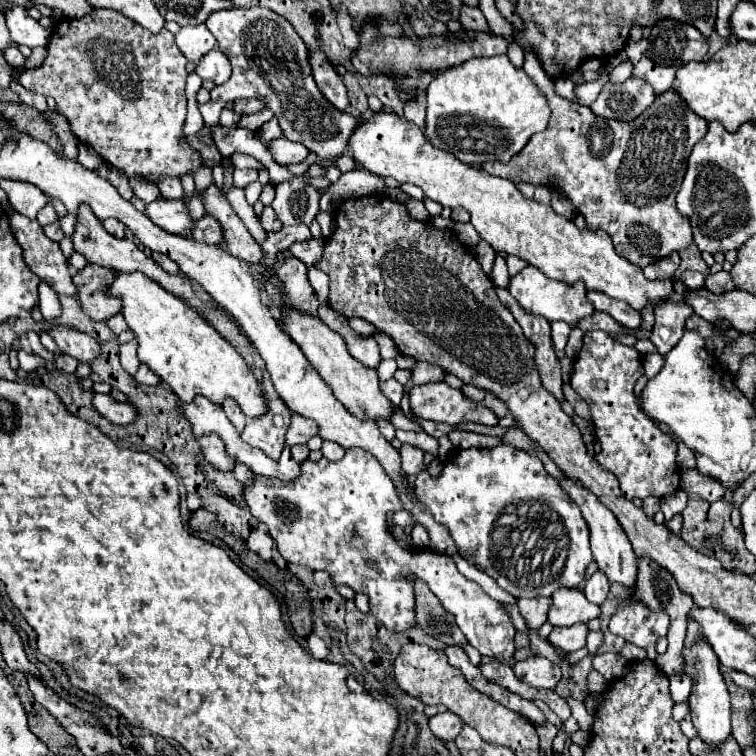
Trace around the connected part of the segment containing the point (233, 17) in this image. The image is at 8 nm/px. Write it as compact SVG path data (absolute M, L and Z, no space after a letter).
M261 6L231 8L213 12L205 24L217 38L219 48L229 56L233 64L233 74L223 86L211 90L211 100L207 104L199 106L205 120L203 130L199 130L197 134L199 142L209 146L215 144L209 128L219 124L219 112L229 100L259 98L271 102L269 108L275 112L283 134L289 140L309 148L321 160L335 160L347 152L349 136L357 128L359 118L335 110L333 104L319 92L311 76L307 46L303 44L295 28L291 28L291 24L283 20L283 16Z

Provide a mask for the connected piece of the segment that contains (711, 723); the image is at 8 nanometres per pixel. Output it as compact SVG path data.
M701 638L693 646L683 646L683 662L685 662L683 672L693 680L693 690L689 696L693 724L705 742L721 744L731 734L731 708L729 708L727 684L723 680L723 674L719 672L719 658L715 656L707 640Z

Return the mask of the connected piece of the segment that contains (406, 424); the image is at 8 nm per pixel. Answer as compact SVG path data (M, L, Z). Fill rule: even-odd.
M395 410L395 414L391 416L391 424L397 430L411 430L411 432L423 432L423 426L419 426L419 422L409 420L401 410Z

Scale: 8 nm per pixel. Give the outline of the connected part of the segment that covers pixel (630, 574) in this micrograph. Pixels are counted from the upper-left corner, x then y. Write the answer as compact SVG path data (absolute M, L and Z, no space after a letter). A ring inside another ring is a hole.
M565 478L565 480L559 480L559 484L571 496L571 500L581 508L583 518L589 524L591 550L593 550L595 562L607 574L609 582L619 582L619 584L631 588L633 590L631 595L633 595L637 581L637 556L635 556L635 552L633 552L633 548L627 540L627 534L619 528L619 522L615 520L615 516L607 508L603 508L603 504L599 504L599 500L595 500L595 496L591 496L591 492L587 492L579 482L573 482L573 480Z

